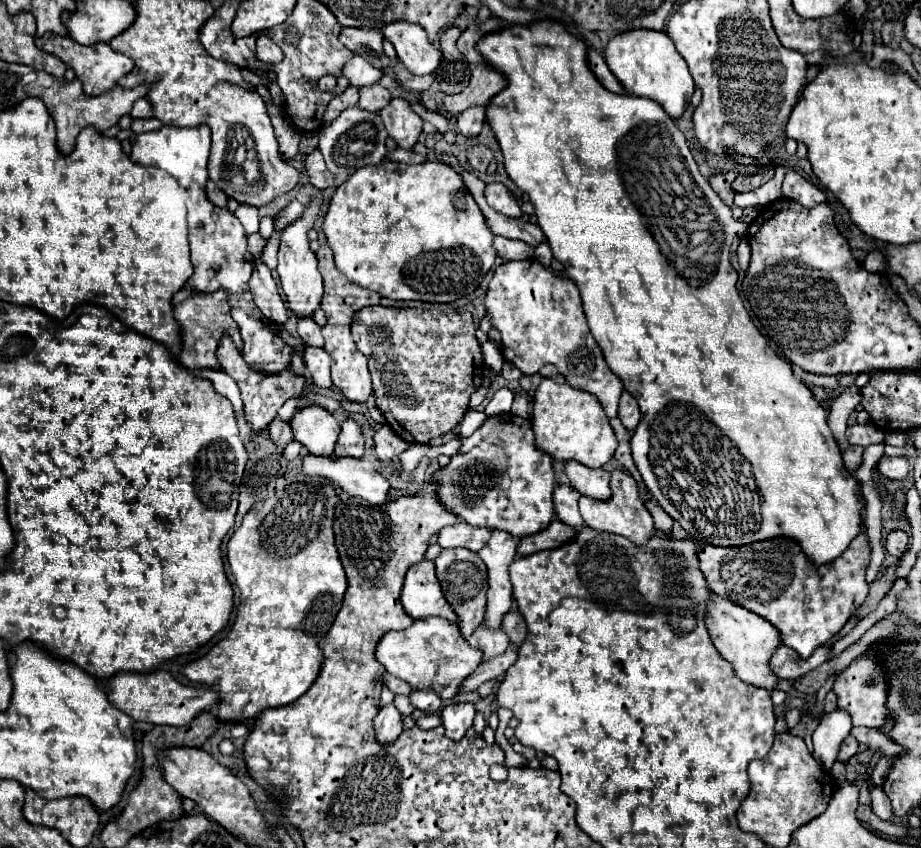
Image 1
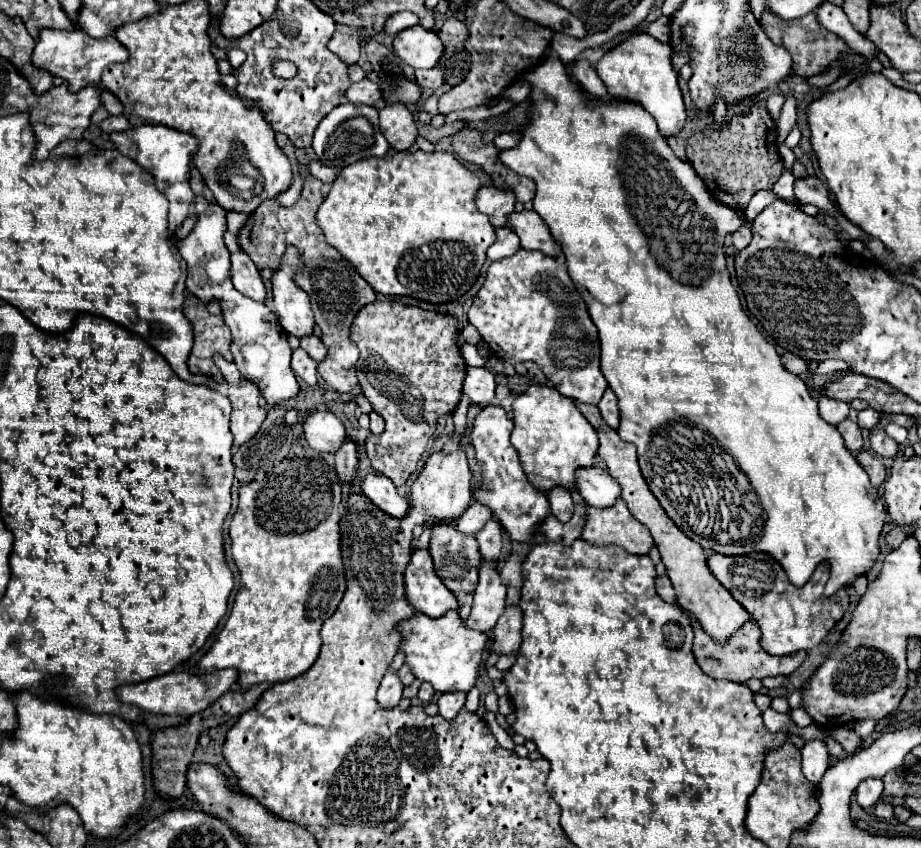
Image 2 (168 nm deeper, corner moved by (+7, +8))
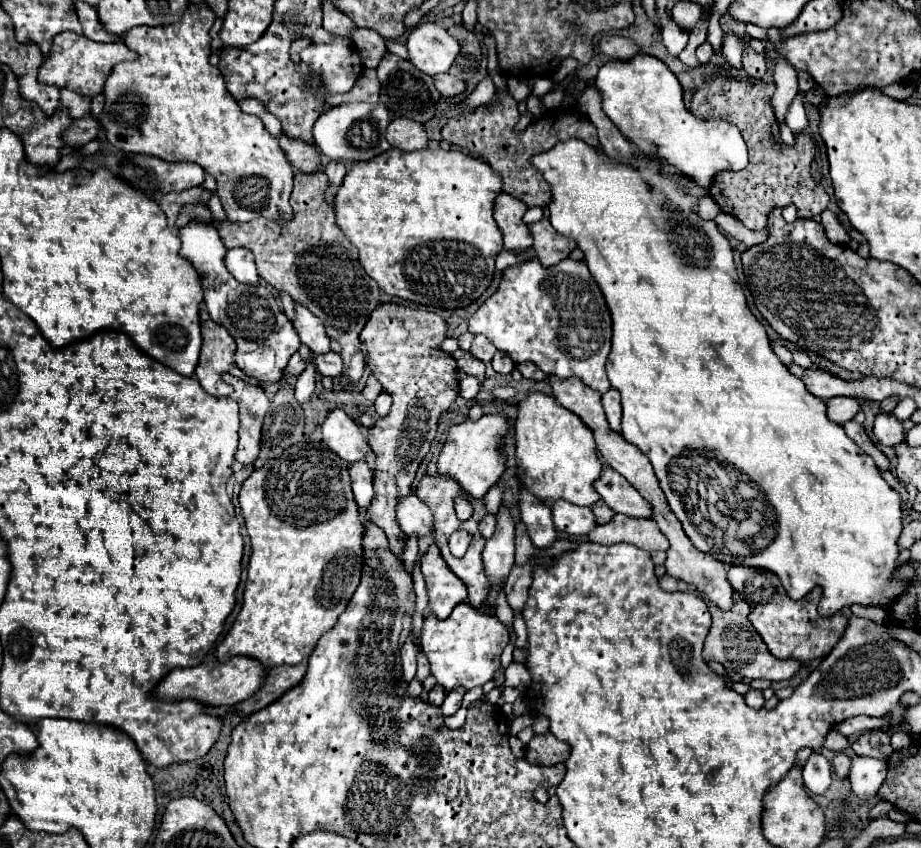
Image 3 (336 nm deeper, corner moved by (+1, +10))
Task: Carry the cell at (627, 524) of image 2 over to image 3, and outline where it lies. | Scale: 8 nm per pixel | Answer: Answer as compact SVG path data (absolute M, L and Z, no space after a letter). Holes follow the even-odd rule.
M614 514L610 522L604 526L596 526L588 534L590 542L610 546L618 542L628 542L638 546L640 550L646 552L658 552L658 550L668 550L668 542L664 534L658 530L658 526L648 520L648 518L632 518L626 514Z

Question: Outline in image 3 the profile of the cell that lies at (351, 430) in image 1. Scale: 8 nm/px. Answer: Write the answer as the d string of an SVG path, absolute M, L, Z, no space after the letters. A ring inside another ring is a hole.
M364 460L354 462L348 466L350 478L352 478L352 490L354 490L354 498L358 502L360 508L368 508L370 500L374 496L372 490L372 470L368 468L368 464Z

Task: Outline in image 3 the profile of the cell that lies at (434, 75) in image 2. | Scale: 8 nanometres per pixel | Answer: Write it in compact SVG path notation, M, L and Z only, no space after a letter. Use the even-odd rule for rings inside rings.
M436 74L434 84L436 84L436 88L440 90L442 96L456 96L466 88L460 78L450 76L450 74Z

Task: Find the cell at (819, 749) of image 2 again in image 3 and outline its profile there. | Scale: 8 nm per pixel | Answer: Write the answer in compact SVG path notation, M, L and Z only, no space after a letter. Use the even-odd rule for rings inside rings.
M812 752L804 764L804 784L812 794L824 794L832 782L830 760L818 752Z

